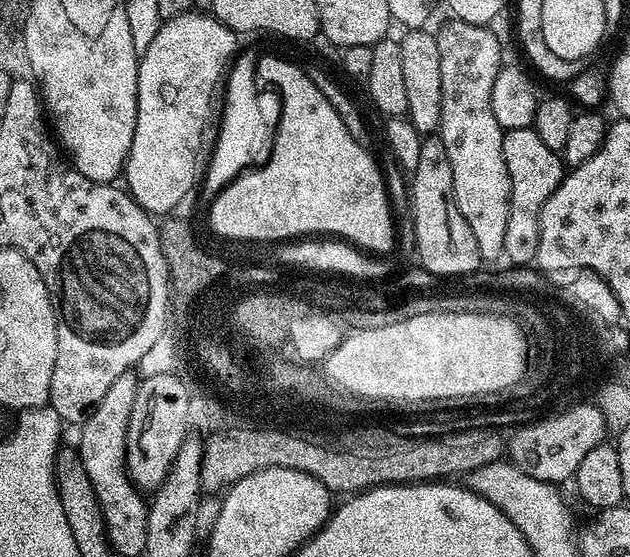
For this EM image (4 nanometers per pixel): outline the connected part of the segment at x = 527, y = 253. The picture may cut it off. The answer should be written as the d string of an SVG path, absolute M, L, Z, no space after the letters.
M531 126L513 128L503 135L505 168L509 168L511 191L509 192L509 221L505 228L505 248L503 258L511 266L526 267L534 263L539 243L539 221L541 208L549 196L561 184L565 173L565 163L560 151L548 148L541 136Z

